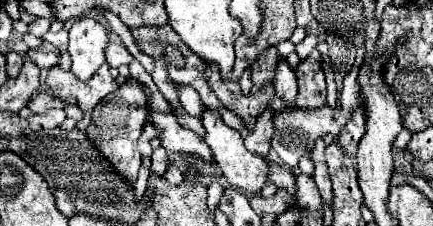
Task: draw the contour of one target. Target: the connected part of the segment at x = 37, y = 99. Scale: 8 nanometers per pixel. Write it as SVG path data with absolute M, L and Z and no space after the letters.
M38 94L38 96L32 96L32 100L28 102L28 108L36 114L42 114L44 110L50 110L50 108L66 108L68 102L66 100L60 100L60 98L50 98L50 96L44 96Z

